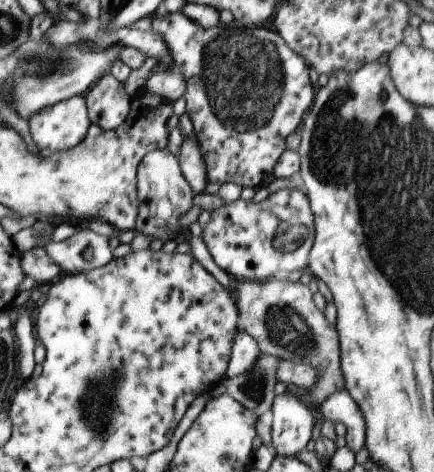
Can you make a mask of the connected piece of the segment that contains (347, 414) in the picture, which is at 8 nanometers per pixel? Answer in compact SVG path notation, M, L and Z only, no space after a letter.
M344 389L333 393L320 405L320 413L325 421L344 423L347 429L345 440L350 451L357 454L365 447L365 419L361 409Z

